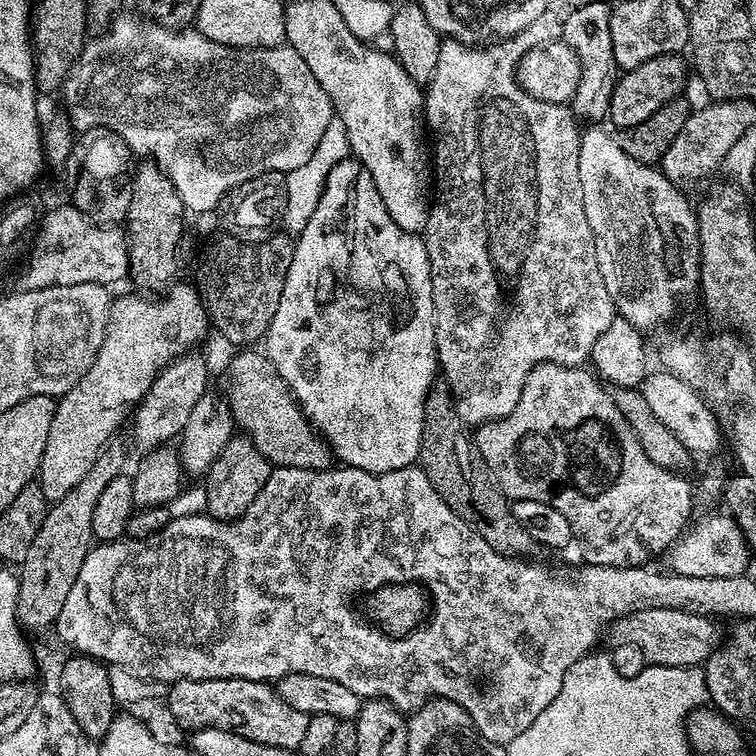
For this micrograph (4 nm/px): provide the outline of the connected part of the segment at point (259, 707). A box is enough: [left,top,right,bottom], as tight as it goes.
[166,680,310,750]

